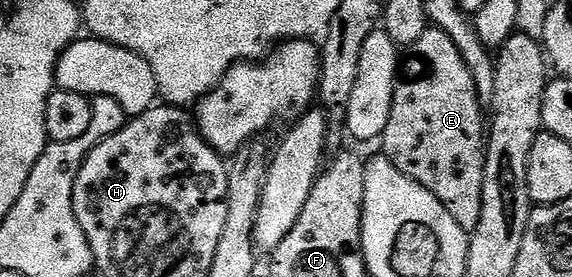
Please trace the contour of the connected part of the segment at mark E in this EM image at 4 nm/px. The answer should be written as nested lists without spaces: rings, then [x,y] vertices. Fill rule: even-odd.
[[[428,29],[422,40],[415,42],[403,59],[402,80],[397,81],[394,88],[394,104],[390,108],[390,120],[386,123],[382,139],[382,153],[392,161],[394,168],[398,168],[398,172],[429,190],[468,235],[476,231],[478,220],[482,220],[486,114],[480,109],[482,103],[474,76],[470,76],[470,68],[466,68],[462,52],[454,48],[454,40],[450,40],[446,32]]]

